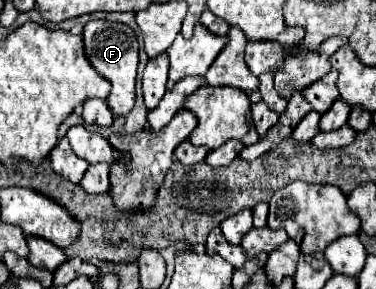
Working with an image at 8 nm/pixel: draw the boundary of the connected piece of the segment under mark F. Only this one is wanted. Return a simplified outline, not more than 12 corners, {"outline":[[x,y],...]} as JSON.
{"outline":[[124,23],[84,25],[84,53],[112,85],[114,117],[134,107],[136,33]]}

